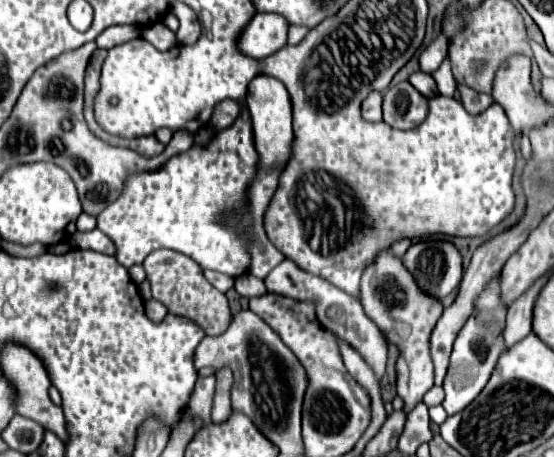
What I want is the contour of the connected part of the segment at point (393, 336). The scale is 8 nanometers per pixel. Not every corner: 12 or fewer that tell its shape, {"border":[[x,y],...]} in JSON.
{"border":[[400,257],[362,273],[360,303],[398,347],[404,407],[434,385],[430,333],[444,311]]}

